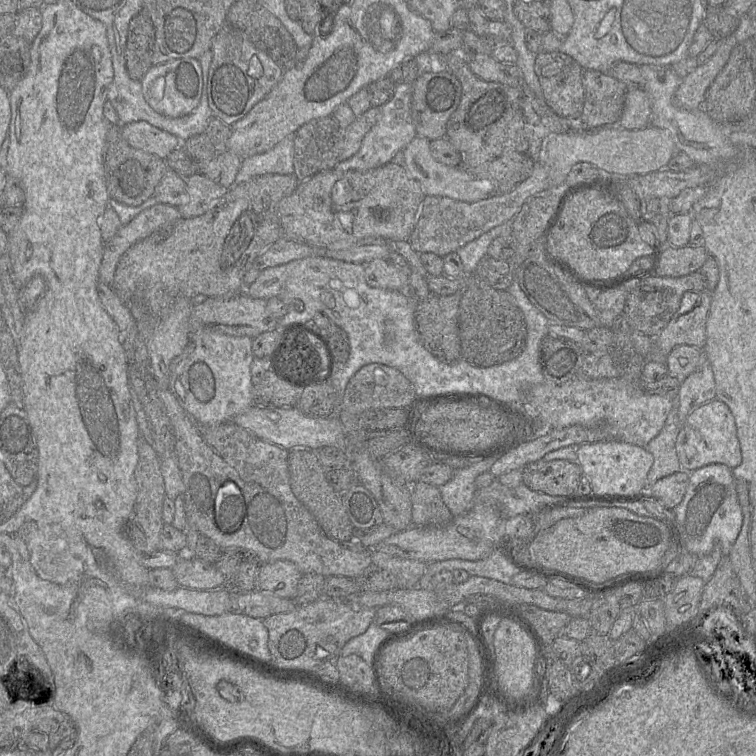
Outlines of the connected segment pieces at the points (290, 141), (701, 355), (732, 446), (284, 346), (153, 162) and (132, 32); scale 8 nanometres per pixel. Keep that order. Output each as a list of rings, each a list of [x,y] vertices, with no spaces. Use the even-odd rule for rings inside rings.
[[[288,135],[269,151],[242,160],[234,184],[240,185],[268,174],[293,175],[294,137]]]
[[[690,345],[676,346],[665,359],[668,374],[685,379],[697,371],[706,361],[704,349]]]
[[[716,398],[689,414],[679,429],[675,448],[685,471],[694,471],[709,464],[724,464],[733,469],[742,461],[734,416],[728,406]]]
[[[304,325],[283,329],[276,349],[278,368],[292,381],[304,384],[323,382],[331,369],[332,358],[327,344]]]
[[[120,123],[108,128],[104,146],[104,170],[110,198],[128,206],[139,206],[152,197],[168,167],[165,159],[136,149],[123,138]]]
[[[141,11],[129,22],[124,52],[129,76],[140,80],[152,66],[155,28],[149,14]]]

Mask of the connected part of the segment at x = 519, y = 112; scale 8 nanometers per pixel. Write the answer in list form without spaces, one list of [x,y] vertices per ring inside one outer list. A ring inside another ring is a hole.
[[[451,52],[442,57],[450,71],[461,83],[462,96],[457,109],[447,123],[446,137],[461,155],[461,165],[474,176],[492,180],[497,186],[497,194],[507,193],[526,180],[538,163],[544,139],[554,133],[584,131],[578,119],[568,119],[557,115],[543,98],[537,97],[525,83],[510,87],[497,82],[488,82],[476,76],[470,69],[468,58],[460,52]]]

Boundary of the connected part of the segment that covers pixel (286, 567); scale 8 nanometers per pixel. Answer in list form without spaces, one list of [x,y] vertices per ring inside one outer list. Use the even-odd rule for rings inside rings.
[[[287,560],[262,564],[258,575],[258,589],[280,598],[293,599],[302,573]]]

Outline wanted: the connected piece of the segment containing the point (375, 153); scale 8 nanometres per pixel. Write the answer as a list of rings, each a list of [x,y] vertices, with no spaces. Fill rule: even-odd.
[[[395,83],[393,97],[380,106],[378,119],[362,140],[360,149],[352,157],[338,163],[335,171],[368,171],[383,166],[400,155],[405,147],[417,136],[411,117],[413,83]]]

